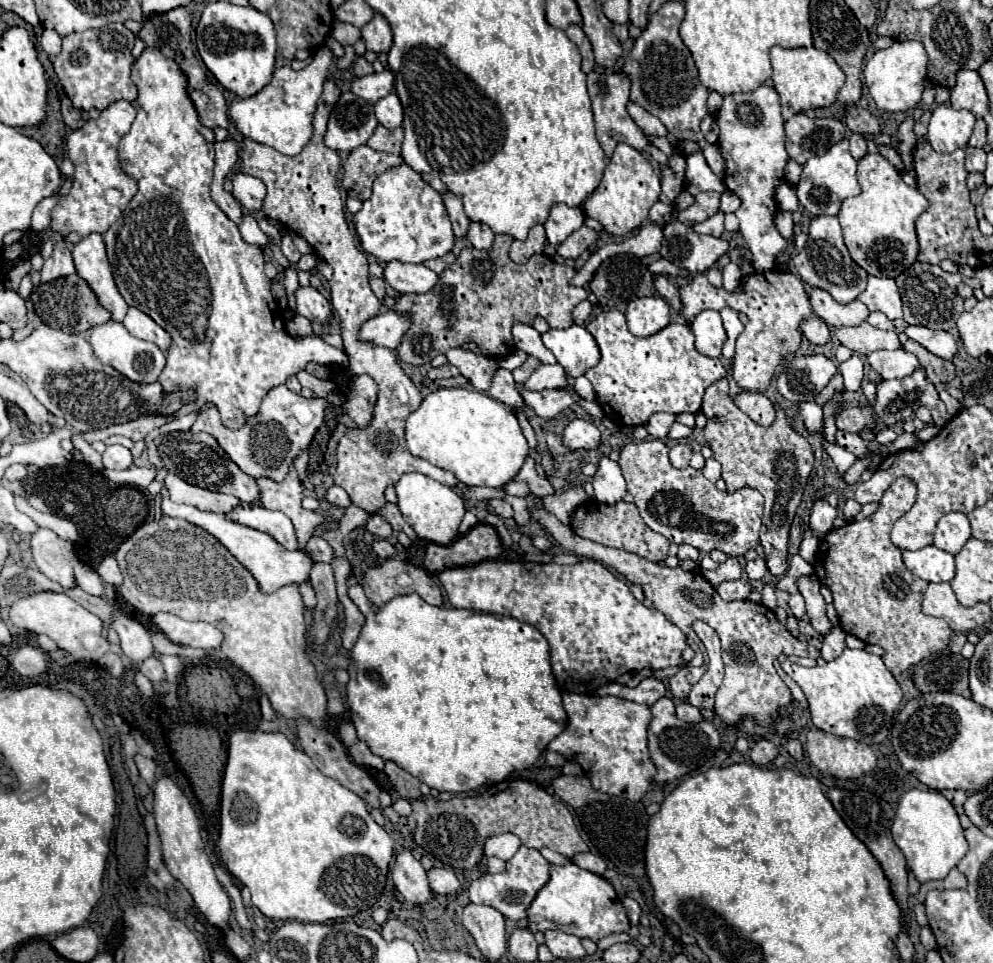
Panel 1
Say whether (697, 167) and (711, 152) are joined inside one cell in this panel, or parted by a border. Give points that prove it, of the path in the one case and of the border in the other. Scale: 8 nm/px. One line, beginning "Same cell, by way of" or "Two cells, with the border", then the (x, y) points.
Two cells, with the border (702, 150), (703, 156), (705, 157), (705, 162), (707, 162), (709, 168), (711, 168), (711, 170), (713, 171), (713, 174), (723, 179)

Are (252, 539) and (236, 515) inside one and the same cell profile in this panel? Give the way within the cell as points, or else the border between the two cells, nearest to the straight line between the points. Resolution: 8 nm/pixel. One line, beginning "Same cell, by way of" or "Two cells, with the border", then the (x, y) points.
Two cells, with the border (227, 515), (227, 518), (233, 520), (233, 522), (238, 522), (239, 524), (249, 526), (249, 528), (269, 534), (287, 550), (299, 550)

